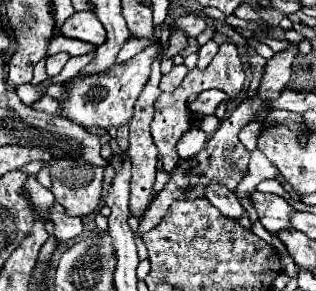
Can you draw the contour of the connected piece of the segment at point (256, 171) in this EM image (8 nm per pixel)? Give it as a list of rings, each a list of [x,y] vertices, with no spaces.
[[[253,150],[253,152],[251,152],[249,172],[247,172],[245,178],[239,182],[235,194],[237,194],[239,200],[243,202],[243,208],[247,210],[249,219],[252,222],[258,220],[258,216],[255,209],[251,208],[251,204],[249,204],[249,192],[253,192],[255,186],[257,186],[261,180],[265,180],[265,178],[277,178],[277,174],[279,174],[279,170],[265,158],[263,152],[259,152],[259,150]]]

